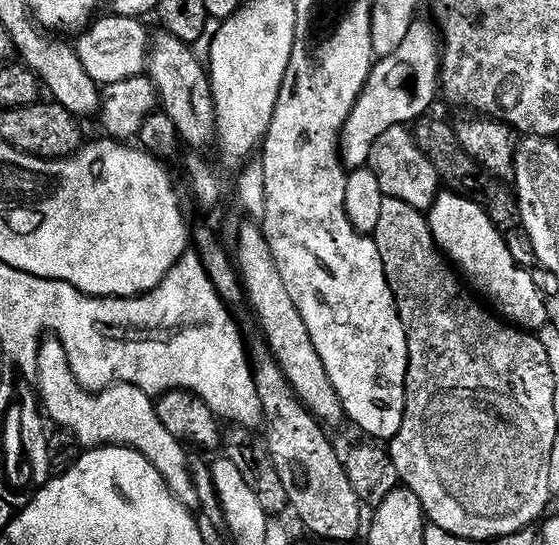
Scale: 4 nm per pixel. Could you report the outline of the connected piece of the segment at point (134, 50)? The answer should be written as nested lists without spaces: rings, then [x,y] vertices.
[[[100,17],[92,21],[78,35],[77,49],[81,64],[85,64],[85,72],[89,72],[92,80],[106,88],[109,84],[117,84],[117,80],[140,77],[149,66],[149,33],[138,18]]]

